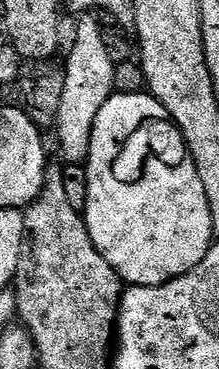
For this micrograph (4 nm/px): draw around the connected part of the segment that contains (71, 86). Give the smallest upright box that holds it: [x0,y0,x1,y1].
[54,18,116,164]

